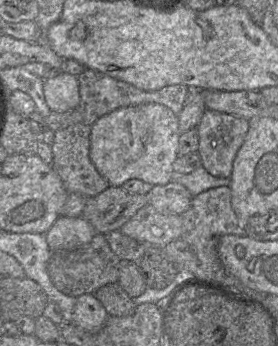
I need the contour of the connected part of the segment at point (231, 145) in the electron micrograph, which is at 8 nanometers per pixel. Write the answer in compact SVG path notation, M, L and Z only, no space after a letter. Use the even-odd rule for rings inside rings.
M206 110L197 126L202 166L212 176L230 178L233 161L249 129L249 121Z

